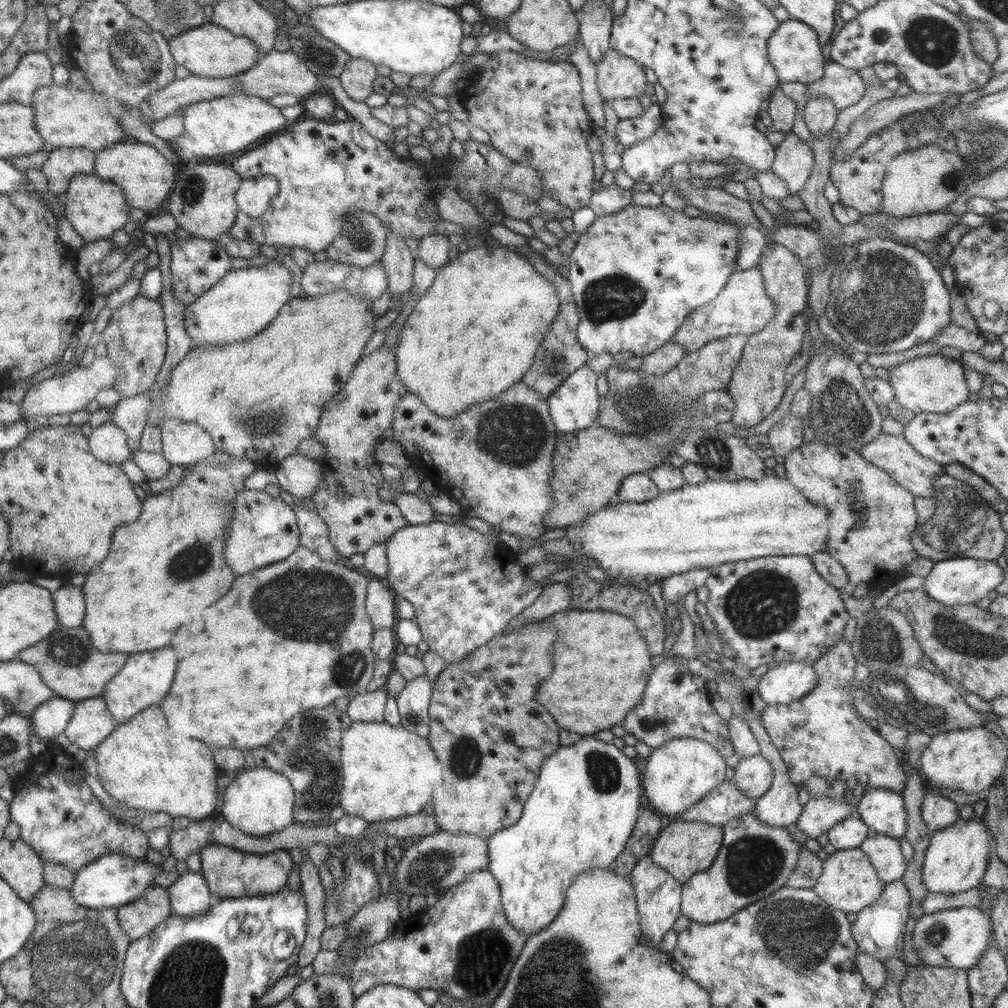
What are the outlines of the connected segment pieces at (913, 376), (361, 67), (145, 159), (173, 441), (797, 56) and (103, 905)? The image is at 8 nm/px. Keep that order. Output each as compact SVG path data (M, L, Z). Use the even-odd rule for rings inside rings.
M941 354L926 355L904 361L889 370L887 381L891 384L894 397L906 410L917 415L920 412L947 413L959 404L968 401L970 392L964 379L960 361Z
M351 58L339 74L339 82L348 96L356 102L365 102L372 94L374 78L378 76L377 66L368 60Z
M137 140L120 142L105 150L96 151L94 175L122 188L128 205L132 209L143 210L146 215L164 204L174 186L174 166L154 146Z
M164 419L159 429L162 432L164 458L183 468L203 462L216 451L211 433L200 425Z
M792 18L782 21L768 39L767 57L782 83L802 82L806 85L824 76L827 62L822 55L822 45L817 32L807 24Z
M105 854L95 862L75 871L75 879L69 889L80 906L98 910L116 908L136 902L148 887L153 886L155 874L160 869L162 865L154 865L147 861L146 857L134 860L131 856L122 854Z

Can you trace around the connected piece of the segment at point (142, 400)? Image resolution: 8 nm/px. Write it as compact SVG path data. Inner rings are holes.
M141 392L127 399L120 399L114 408L114 425L121 428L127 436L131 452L141 448L141 436L147 426L150 399L147 392Z

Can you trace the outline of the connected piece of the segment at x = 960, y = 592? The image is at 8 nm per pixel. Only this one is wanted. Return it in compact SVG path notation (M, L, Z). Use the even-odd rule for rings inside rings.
M974 557L936 561L931 572L925 577L922 590L944 606L975 604L986 598L1004 580L1002 567L996 561Z

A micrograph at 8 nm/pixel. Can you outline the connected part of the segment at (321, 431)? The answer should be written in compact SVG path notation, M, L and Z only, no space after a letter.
M397 344L392 348L382 346L370 355L366 355L364 360L360 360L355 370L351 372L350 378L343 384L342 390L338 391L324 407L323 419L320 420L320 426L312 436L322 443L327 451L317 460L323 475L321 485L311 496L311 500L320 518L328 525L330 542L343 558L352 558L353 555L368 551L375 544L386 543L396 531L408 526L407 519L400 512L398 505L392 501L386 502L379 495L379 487L385 480L380 472L381 463L373 455L374 446L385 438L382 435L384 431L395 424L395 410L399 400L408 393L407 385L398 377L396 347Z

